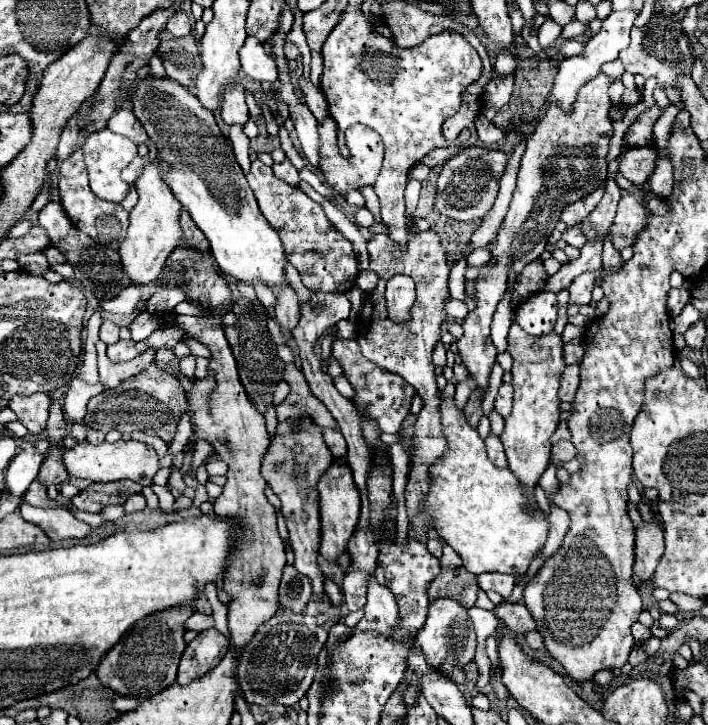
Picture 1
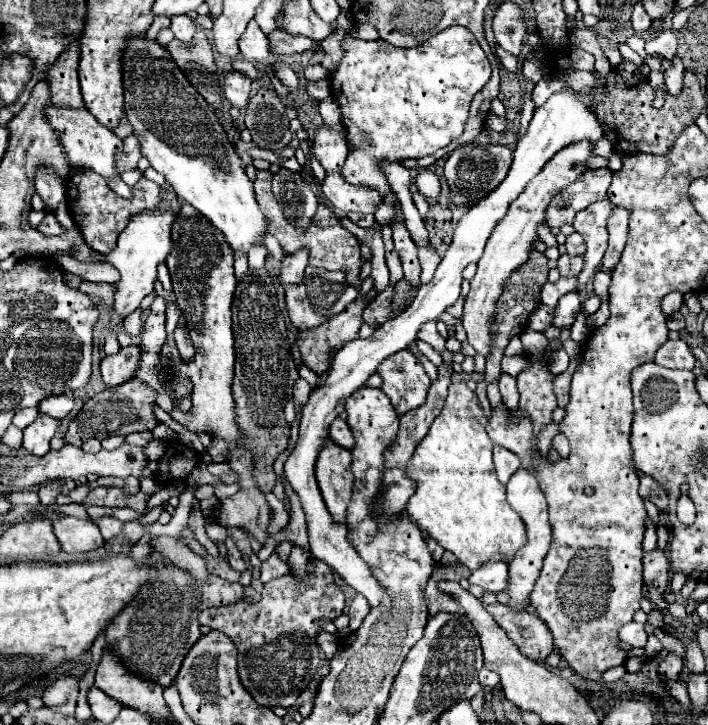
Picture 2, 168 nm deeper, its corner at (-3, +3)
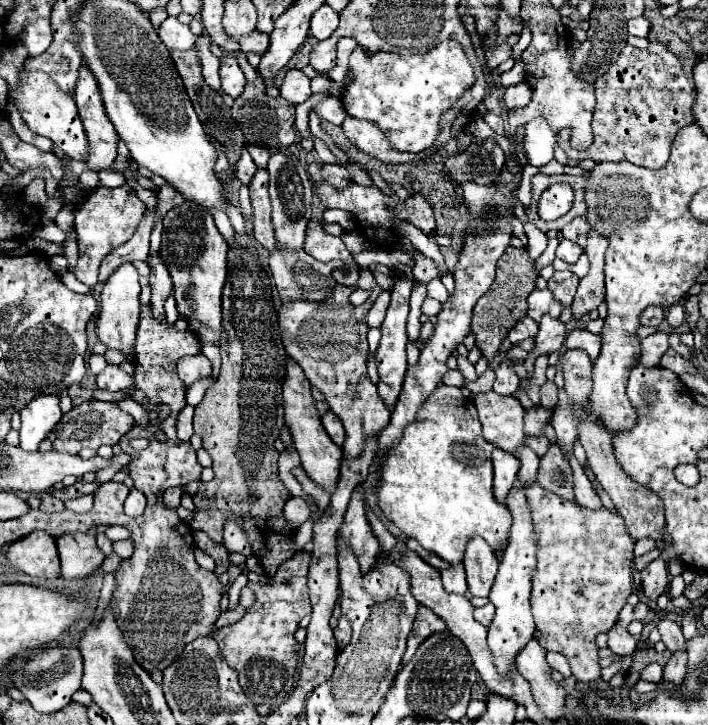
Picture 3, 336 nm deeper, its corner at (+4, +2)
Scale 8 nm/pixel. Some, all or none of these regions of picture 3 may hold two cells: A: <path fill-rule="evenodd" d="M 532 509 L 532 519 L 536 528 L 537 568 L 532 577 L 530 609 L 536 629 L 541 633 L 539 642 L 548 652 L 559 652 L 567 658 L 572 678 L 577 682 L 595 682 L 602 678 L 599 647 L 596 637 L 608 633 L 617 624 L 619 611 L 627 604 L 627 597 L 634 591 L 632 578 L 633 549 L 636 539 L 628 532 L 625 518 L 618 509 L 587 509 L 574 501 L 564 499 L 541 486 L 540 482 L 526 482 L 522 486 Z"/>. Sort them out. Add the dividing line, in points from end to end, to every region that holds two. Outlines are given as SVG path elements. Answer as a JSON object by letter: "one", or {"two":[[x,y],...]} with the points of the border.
{"A":"one"}

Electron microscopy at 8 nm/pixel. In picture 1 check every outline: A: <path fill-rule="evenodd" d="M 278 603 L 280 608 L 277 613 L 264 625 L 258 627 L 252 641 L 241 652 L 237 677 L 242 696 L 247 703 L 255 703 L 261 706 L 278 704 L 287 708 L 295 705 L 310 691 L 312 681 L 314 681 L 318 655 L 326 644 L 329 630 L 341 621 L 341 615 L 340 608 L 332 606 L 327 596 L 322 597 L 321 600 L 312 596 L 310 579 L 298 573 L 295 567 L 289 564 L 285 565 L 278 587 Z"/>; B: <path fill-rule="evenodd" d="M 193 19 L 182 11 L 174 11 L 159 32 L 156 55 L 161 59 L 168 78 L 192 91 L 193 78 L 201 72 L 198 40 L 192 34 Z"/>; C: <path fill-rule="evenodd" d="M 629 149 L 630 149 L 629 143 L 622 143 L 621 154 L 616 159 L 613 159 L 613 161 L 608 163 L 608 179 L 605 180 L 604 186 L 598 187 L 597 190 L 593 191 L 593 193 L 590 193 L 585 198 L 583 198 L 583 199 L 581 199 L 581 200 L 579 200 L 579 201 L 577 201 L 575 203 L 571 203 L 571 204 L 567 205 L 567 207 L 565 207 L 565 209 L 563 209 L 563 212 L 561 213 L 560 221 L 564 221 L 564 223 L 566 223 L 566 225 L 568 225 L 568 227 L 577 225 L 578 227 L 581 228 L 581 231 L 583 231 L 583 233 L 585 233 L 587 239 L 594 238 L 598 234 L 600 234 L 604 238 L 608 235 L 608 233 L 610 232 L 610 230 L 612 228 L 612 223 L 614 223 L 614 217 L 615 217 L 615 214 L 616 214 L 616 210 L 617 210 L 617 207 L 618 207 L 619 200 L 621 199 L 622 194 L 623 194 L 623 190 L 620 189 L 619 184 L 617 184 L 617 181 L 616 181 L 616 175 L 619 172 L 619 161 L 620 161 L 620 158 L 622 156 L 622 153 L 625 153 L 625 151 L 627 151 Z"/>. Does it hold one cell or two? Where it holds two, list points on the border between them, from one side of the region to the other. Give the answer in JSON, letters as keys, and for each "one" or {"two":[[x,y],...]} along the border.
{"A":{"two":[[311,595],[304,609],[299,613],[295,613],[287,608],[280,608]]},"B":{"two":[[166,27],[177,36],[191,34]]},"C":{"two":[[604,186],[602,197],[590,213],[577,225]]}}

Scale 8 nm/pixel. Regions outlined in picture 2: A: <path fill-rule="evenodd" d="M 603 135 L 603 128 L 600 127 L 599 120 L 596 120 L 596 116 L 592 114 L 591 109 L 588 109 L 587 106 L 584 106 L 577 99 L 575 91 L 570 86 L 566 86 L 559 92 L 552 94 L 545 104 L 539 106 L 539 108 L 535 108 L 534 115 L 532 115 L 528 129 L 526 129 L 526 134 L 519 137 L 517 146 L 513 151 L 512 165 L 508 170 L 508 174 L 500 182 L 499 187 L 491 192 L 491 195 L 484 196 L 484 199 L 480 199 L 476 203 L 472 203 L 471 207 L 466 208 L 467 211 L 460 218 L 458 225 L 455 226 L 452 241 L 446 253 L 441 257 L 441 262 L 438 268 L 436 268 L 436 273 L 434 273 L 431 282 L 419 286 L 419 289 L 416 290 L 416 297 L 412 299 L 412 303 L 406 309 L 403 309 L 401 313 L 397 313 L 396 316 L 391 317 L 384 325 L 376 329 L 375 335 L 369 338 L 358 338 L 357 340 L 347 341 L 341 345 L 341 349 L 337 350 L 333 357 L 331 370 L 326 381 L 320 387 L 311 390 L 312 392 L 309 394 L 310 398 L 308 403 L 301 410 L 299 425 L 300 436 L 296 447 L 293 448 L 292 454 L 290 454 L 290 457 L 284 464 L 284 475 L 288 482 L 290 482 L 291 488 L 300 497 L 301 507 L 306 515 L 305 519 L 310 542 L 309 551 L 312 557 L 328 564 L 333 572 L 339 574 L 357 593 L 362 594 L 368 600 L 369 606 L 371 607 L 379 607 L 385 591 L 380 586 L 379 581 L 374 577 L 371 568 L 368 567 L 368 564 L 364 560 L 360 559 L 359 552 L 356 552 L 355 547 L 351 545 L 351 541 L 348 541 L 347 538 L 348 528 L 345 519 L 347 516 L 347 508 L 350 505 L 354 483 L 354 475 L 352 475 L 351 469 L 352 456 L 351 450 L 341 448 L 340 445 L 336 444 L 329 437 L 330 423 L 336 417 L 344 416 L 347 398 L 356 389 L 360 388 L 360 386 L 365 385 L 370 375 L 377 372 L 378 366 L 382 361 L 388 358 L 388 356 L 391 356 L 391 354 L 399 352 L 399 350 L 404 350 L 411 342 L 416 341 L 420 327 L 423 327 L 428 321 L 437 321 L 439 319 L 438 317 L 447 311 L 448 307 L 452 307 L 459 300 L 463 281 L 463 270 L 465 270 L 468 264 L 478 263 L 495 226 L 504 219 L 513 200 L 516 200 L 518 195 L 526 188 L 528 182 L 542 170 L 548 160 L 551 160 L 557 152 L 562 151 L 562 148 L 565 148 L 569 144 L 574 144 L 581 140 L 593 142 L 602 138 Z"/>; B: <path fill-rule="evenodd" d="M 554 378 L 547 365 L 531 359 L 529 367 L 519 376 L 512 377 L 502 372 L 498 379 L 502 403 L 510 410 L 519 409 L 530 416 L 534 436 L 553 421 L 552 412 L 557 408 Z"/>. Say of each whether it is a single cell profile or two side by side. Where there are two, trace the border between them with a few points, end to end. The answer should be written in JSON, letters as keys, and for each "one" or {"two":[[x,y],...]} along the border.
{"A":{"two":[[328,437],[323,441],[315,457],[314,475],[321,497],[331,517],[344,523]]},"B":{"two":[[517,377],[518,393],[518,408]]}}

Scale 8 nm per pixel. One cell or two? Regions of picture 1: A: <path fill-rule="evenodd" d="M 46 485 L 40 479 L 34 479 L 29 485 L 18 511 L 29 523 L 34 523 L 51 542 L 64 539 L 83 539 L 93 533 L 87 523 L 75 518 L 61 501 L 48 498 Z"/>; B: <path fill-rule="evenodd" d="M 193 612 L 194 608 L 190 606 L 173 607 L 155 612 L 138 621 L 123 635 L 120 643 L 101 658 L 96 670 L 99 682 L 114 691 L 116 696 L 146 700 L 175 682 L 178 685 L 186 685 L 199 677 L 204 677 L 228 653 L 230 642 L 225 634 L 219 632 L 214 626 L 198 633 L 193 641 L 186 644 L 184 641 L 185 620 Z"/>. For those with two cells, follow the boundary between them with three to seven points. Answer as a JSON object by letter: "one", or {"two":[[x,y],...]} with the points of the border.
{"A":{"two":[[22,502],[28,502],[34,506],[65,506]]},"B":{"two":[[186,644],[177,665],[176,681]]}}

